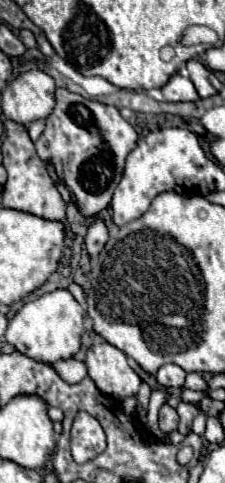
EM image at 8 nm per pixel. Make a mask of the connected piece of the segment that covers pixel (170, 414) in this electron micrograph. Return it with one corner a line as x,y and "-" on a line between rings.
162,405
160,409
160,429
164,433
172,433
178,429
178,413
170,405

